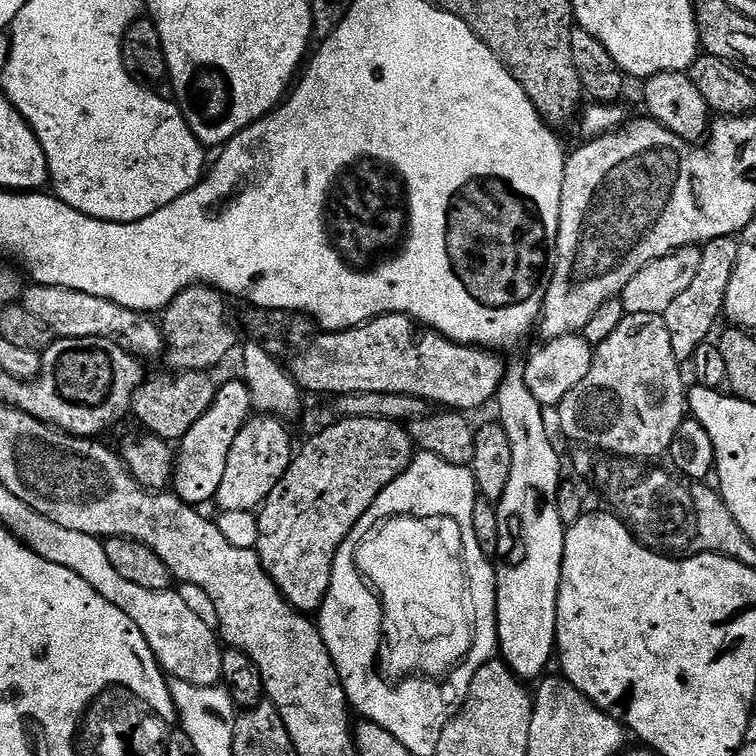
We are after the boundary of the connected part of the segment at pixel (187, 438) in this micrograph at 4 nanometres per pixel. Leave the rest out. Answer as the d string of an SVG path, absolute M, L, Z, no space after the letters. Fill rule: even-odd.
M236 380L222 384L217 389L209 410L178 442L170 486L173 495L192 507L203 507L202 504L210 504L215 499L223 475L226 474L230 447L240 433L241 426L251 417L253 407L248 386L243 381Z

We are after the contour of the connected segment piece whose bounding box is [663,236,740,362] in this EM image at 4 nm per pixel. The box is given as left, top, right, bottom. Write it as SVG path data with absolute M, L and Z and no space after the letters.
M723 236L714 238L708 244L700 248L702 263L698 266L698 275L694 282L664 311L663 317L666 328L670 333L671 345L677 360L681 362L691 361L700 344L707 341L712 335L712 327L716 319L721 319L724 311L724 299L726 290L730 286L730 278L734 274L734 266L738 262L738 250L740 242L736 236Z

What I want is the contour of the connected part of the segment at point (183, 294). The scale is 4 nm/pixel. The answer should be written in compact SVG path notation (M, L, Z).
M196 284L192 288L182 290L176 295L168 307L163 309L162 331L164 333L163 359L168 359L168 364L173 373L178 372L206 372L211 373L232 351L236 348L236 332L228 321L228 304L223 292L209 288L206 284Z

